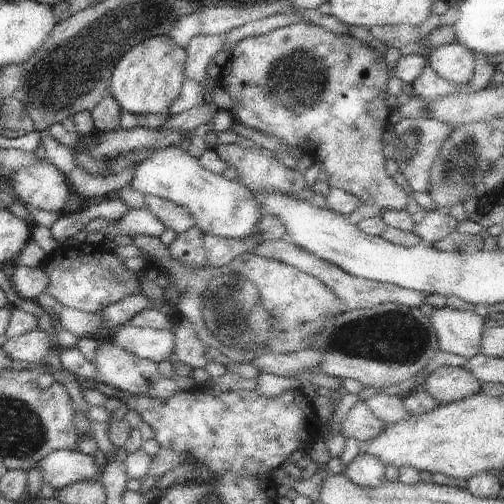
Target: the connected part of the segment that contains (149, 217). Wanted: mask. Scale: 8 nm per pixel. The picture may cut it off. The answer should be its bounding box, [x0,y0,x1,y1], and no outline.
[102,209,165,238]

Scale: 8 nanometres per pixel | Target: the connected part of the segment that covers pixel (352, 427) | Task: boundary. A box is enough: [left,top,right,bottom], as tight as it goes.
[339,401,386,439]

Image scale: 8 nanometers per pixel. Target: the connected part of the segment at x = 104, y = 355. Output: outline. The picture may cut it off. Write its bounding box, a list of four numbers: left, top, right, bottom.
[94,335,162,396]

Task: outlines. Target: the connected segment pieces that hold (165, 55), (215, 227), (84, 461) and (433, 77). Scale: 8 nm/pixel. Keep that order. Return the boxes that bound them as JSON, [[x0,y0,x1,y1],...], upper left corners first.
[[110,34,186,116],[127,145,264,239],[41,449,102,489],[411,64,465,100]]

